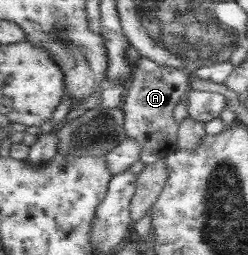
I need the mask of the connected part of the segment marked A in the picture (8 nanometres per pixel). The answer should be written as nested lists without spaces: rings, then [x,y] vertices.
[[[141,57],[136,63],[134,78],[121,108],[126,113],[126,129],[129,137],[142,147],[141,160],[146,167],[167,158],[180,149],[178,145],[181,124],[174,119],[174,111],[190,87],[189,73],[176,67],[168,67],[150,58]]]

